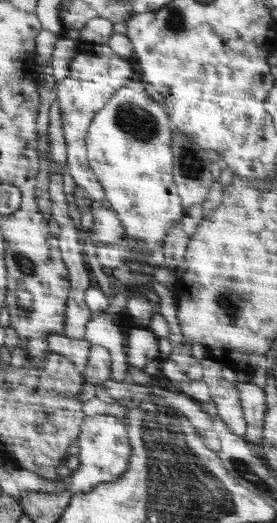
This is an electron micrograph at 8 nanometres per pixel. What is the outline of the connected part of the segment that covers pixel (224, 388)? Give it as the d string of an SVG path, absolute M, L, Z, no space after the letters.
M206 357L201 361L203 380L206 382L210 398L218 409L218 417L230 429L231 433L244 437L247 423L244 418L240 394L236 386L222 377L220 357Z

